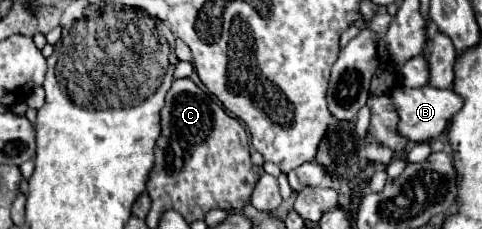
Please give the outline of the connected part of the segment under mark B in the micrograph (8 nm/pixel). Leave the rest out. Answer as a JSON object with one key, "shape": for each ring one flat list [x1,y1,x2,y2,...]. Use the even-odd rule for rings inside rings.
{"shape":[[395,86,391,90,391,100,395,104,395,112,399,114,397,132,413,142,429,142,437,138,449,124,451,116,461,110,463,100,453,90,439,90,431,86,423,88,407,88,407,86]]}

